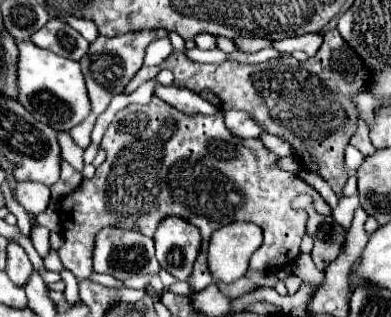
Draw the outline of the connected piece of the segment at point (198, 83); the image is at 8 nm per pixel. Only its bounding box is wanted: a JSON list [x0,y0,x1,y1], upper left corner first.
[124,30,368,196]

